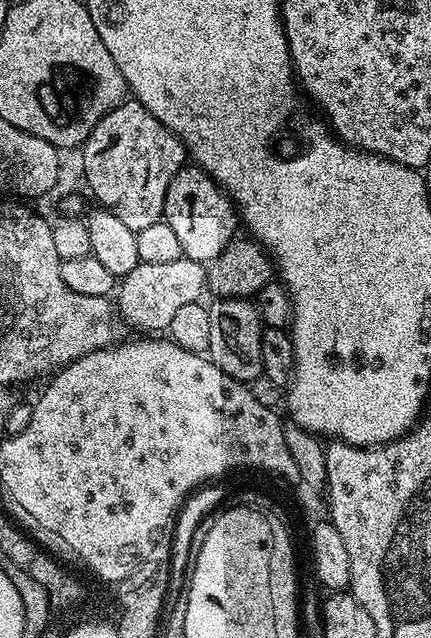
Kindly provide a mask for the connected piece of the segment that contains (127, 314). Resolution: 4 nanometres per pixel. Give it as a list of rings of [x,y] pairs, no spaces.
[[[180,259],[178,262],[146,262],[134,266],[130,274],[119,277],[114,292],[118,316],[140,334],[167,333],[175,312],[181,306],[190,306],[205,295],[208,286],[208,269],[201,261]]]

